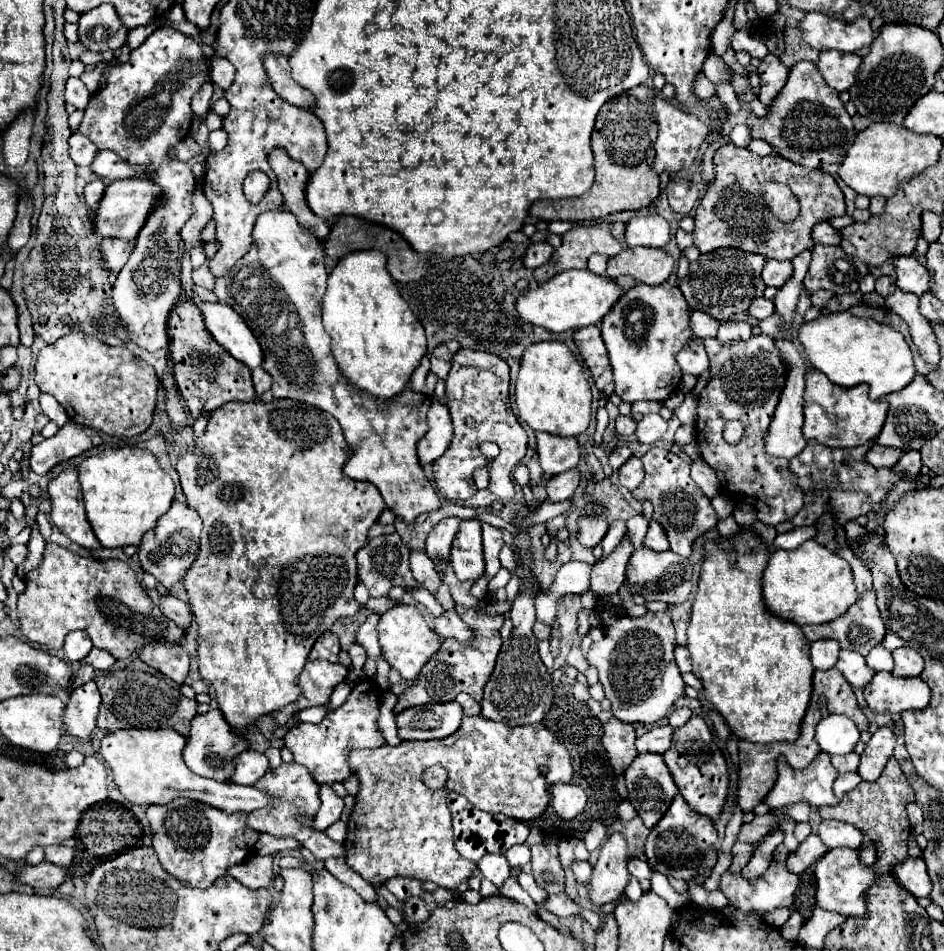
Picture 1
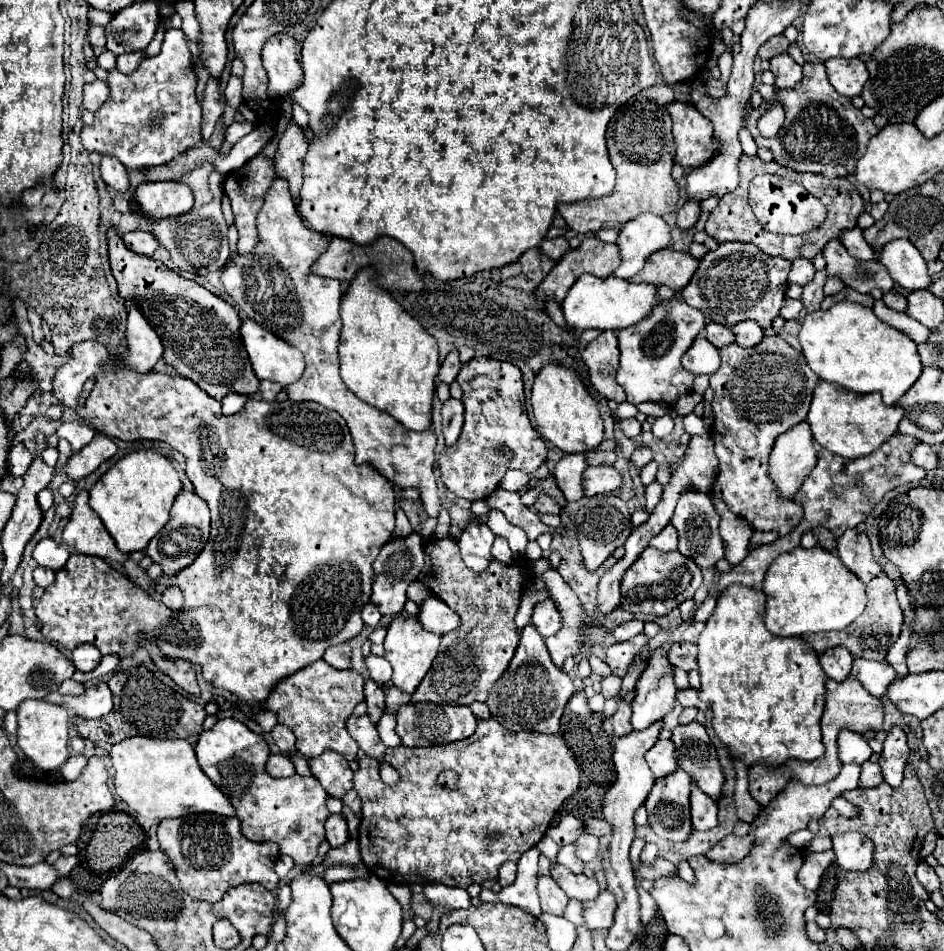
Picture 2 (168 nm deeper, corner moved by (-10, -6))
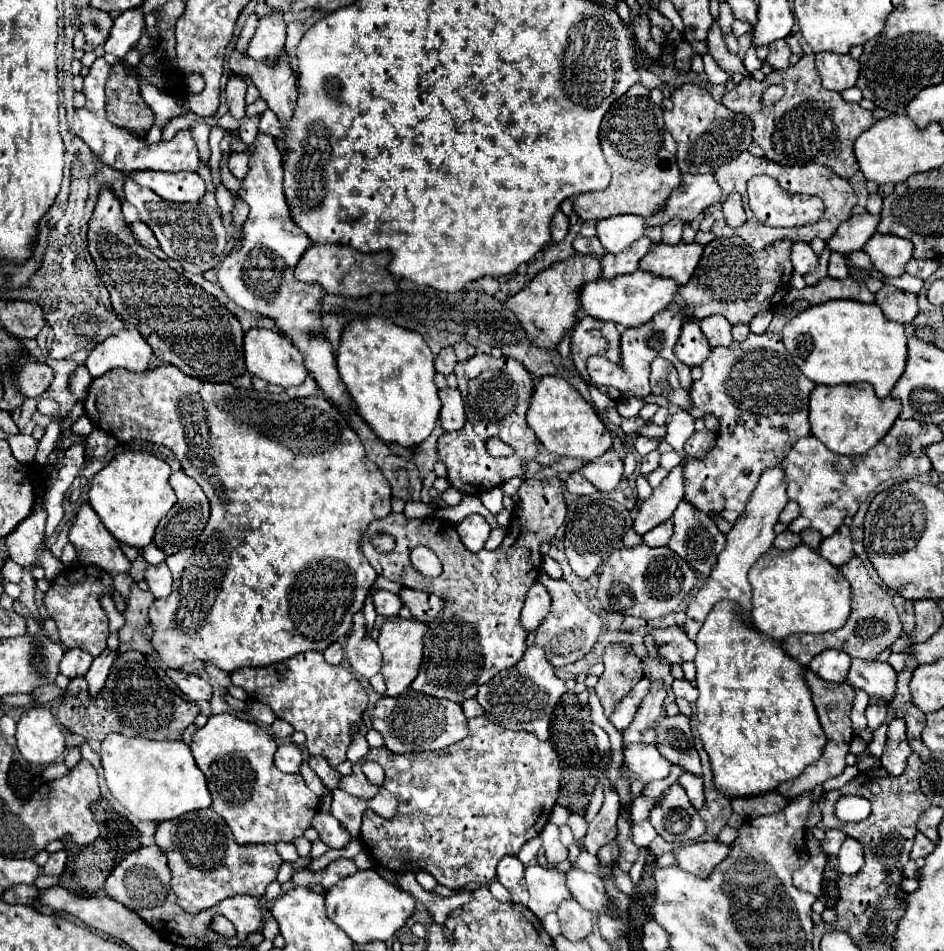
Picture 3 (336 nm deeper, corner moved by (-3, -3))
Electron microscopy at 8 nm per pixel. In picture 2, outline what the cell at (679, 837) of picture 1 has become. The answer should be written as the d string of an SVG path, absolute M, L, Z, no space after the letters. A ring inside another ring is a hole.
M692 786L690 810L692 810L692 830L694 832L710 830L718 824L716 820L718 806L714 804L714 800L708 800L708 796L698 786Z

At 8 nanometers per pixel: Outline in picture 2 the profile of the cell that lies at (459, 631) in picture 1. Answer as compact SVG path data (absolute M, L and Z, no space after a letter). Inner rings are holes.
M430 596L420 608L420 622L428 632L434 634L448 634L460 626L460 616L448 608L436 596Z

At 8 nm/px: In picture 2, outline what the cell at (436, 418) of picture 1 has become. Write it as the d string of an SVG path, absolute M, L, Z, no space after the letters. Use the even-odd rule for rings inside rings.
M446 400L442 404L442 434L446 440L446 446L452 446L462 430L464 424L464 406L460 400Z

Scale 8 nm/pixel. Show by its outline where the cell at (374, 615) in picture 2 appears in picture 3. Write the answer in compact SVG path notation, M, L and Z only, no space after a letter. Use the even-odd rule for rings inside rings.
M361 611L353 617L353 629L349 633L345 657L349 667L365 679L371 679L381 669L381 651L377 642L365 633L365 617Z

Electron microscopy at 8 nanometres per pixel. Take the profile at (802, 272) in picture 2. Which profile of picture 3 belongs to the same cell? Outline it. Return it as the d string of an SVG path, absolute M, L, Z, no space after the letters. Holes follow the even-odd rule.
M793 243L793 253L791 253L791 261L793 261L793 267L795 267L795 273L801 273L801 275L807 275L807 273L813 273L819 265L819 255L815 255L815 251L811 249L809 243Z

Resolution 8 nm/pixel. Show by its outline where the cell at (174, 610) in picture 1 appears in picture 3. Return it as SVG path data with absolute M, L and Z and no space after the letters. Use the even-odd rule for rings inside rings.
M163 563L159 565L147 565L145 569L145 581L149 583L149 591L161 599L161 597L167 597L167 593L171 593L171 571L169 567Z

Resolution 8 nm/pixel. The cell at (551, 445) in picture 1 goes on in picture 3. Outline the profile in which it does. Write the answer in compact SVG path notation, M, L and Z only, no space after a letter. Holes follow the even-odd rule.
M579 471L571 473L569 479L565 481L565 485L567 485L569 493L573 493L573 495L593 495L597 491L597 487L593 483L589 483Z

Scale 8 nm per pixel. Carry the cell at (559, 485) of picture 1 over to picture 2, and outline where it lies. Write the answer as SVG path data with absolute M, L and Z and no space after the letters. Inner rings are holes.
M590 466L582 476L584 496L598 496L604 492L612 492L620 486L622 476L612 466Z

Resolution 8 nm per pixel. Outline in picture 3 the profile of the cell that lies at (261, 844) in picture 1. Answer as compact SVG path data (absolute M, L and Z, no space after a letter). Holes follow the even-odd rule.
M317 811L313 817L313 829L319 833L319 839L331 849L345 849L351 841L349 831L331 813Z

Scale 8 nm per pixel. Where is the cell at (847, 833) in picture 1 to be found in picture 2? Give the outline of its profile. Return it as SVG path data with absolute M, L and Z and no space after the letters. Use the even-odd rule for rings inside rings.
M846 832L832 836L832 850L840 868L862 872L868 870L872 864L874 844L860 832Z

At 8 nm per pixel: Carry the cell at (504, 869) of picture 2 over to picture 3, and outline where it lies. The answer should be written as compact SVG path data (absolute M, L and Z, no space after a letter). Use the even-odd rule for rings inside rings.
M515 855L503 857L497 865L497 881L503 887L507 887L513 903L519 903L519 905L527 905L529 901L529 893L527 893L525 879L523 879L523 869L525 865Z

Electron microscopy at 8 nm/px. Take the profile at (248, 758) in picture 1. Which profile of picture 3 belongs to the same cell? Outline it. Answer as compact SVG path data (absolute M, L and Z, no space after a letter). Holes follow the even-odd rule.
M283 743L279 745L275 753L275 765L283 773L299 773L299 765L303 763L303 753L301 747L295 743Z

